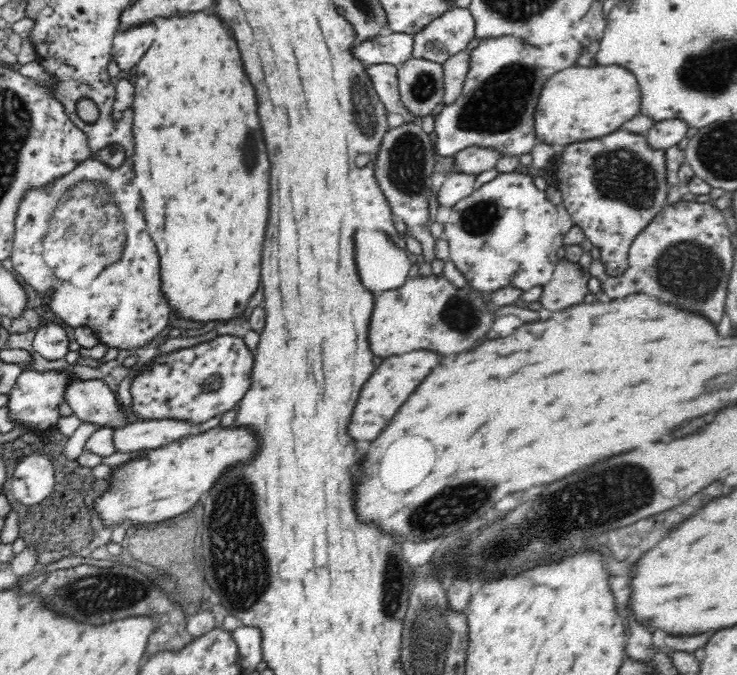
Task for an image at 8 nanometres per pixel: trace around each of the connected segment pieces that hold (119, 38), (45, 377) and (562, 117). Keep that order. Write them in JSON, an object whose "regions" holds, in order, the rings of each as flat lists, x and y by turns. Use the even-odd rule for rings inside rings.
{"regions":[[[154,24,117,32,111,44,111,62,116,62,122,72,130,71,152,46,156,34]],[[25,371,22,374,18,375,16,378,14,386,10,389,10,392,7,392,8,400,6,402,6,412,8,415,8,420,12,424,20,425,36,425,38,429,46,429,49,426,56,425,57,420,60,418,58,414,58,407,64,403,63,390,65,384,70,379,80,379,75,378,73,374,64,373,64,371,47,371,47,372,32,372]],[[573,65,553,74,542,85,533,116,533,137,537,144,561,146,594,140,619,130,619,126,629,118,639,114,641,91,636,77,621,66]]]}

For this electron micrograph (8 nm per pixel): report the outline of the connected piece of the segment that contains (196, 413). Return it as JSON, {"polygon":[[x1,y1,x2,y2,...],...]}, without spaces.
{"polygon":[[217,335,187,348,160,353,130,382,130,410,140,420,185,420,194,426,232,410,251,385,254,356,235,335]]}

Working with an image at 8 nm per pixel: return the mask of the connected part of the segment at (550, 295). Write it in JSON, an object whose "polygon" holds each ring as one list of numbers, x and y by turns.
{"polygon":[[561,260,550,280,543,284,540,306,553,313,582,303,588,294,587,280,590,274,580,272,579,269,578,264]]}

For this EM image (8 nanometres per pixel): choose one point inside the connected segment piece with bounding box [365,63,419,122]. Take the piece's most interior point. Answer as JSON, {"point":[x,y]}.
{"point":[383,75]}

